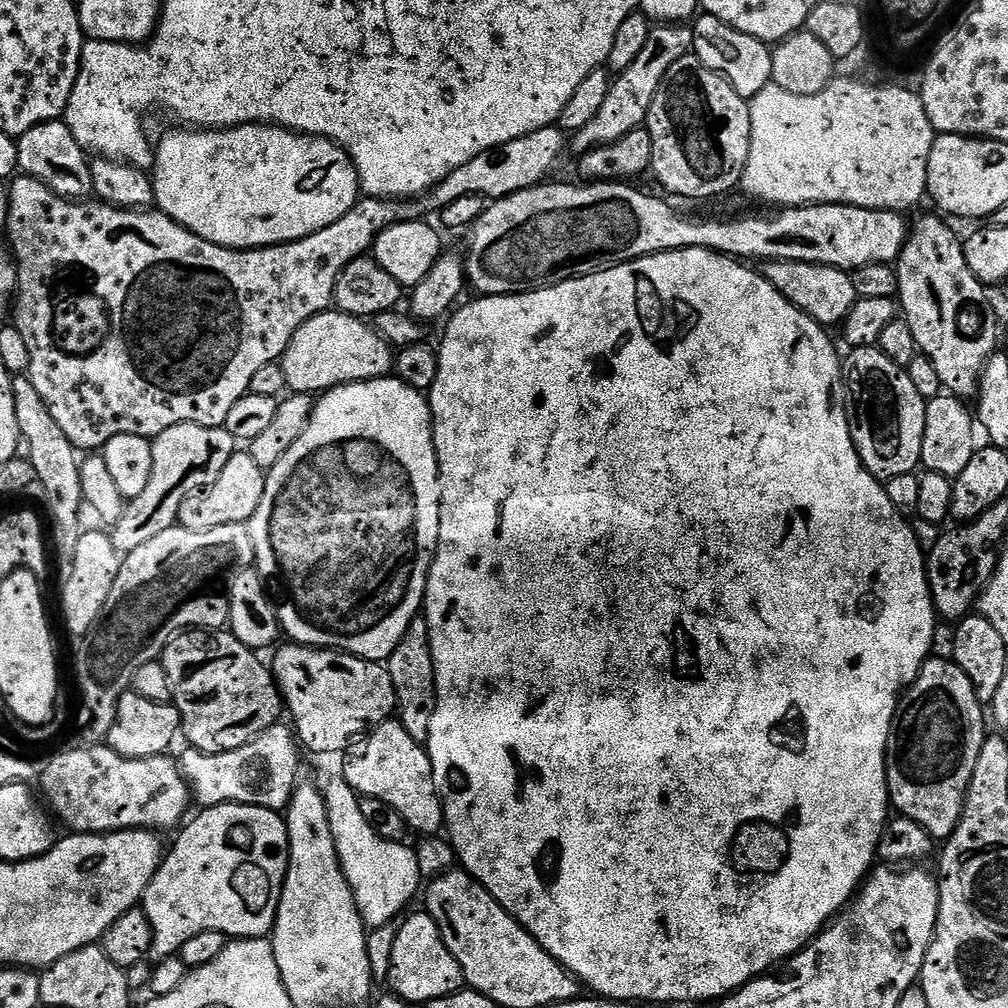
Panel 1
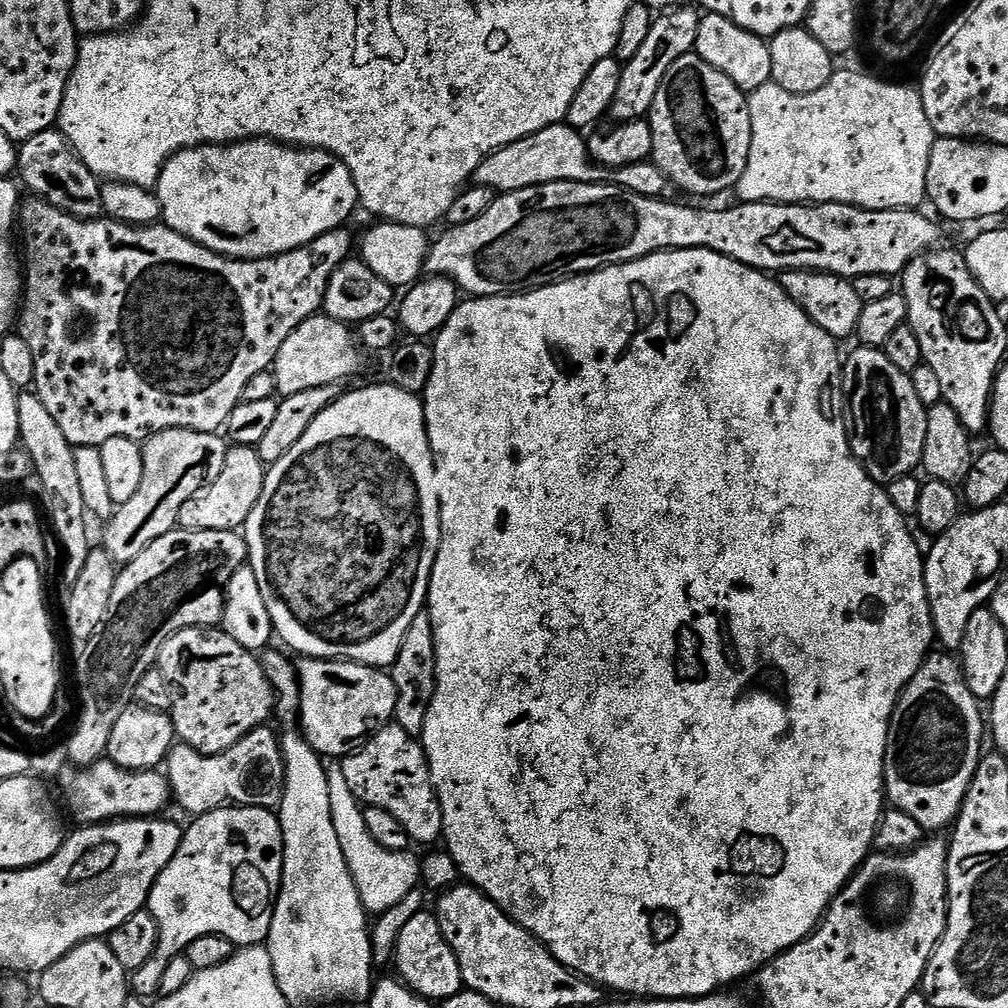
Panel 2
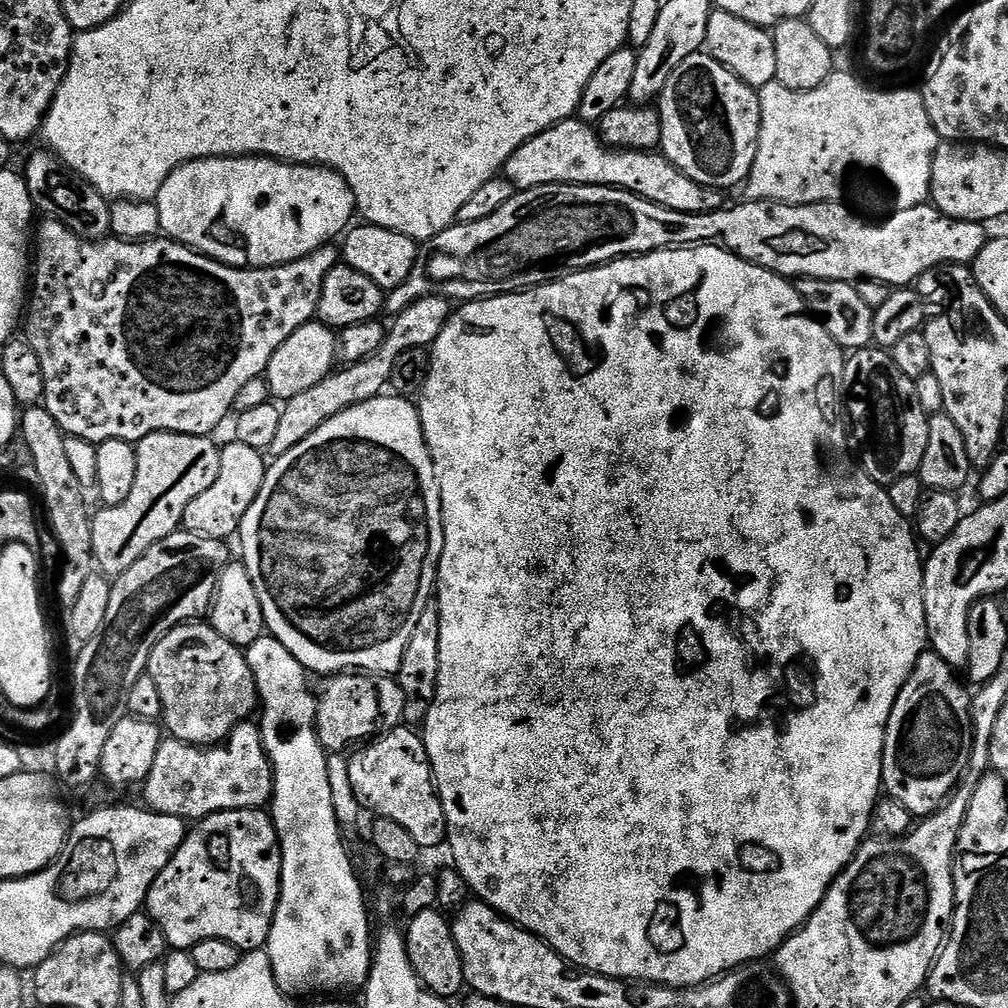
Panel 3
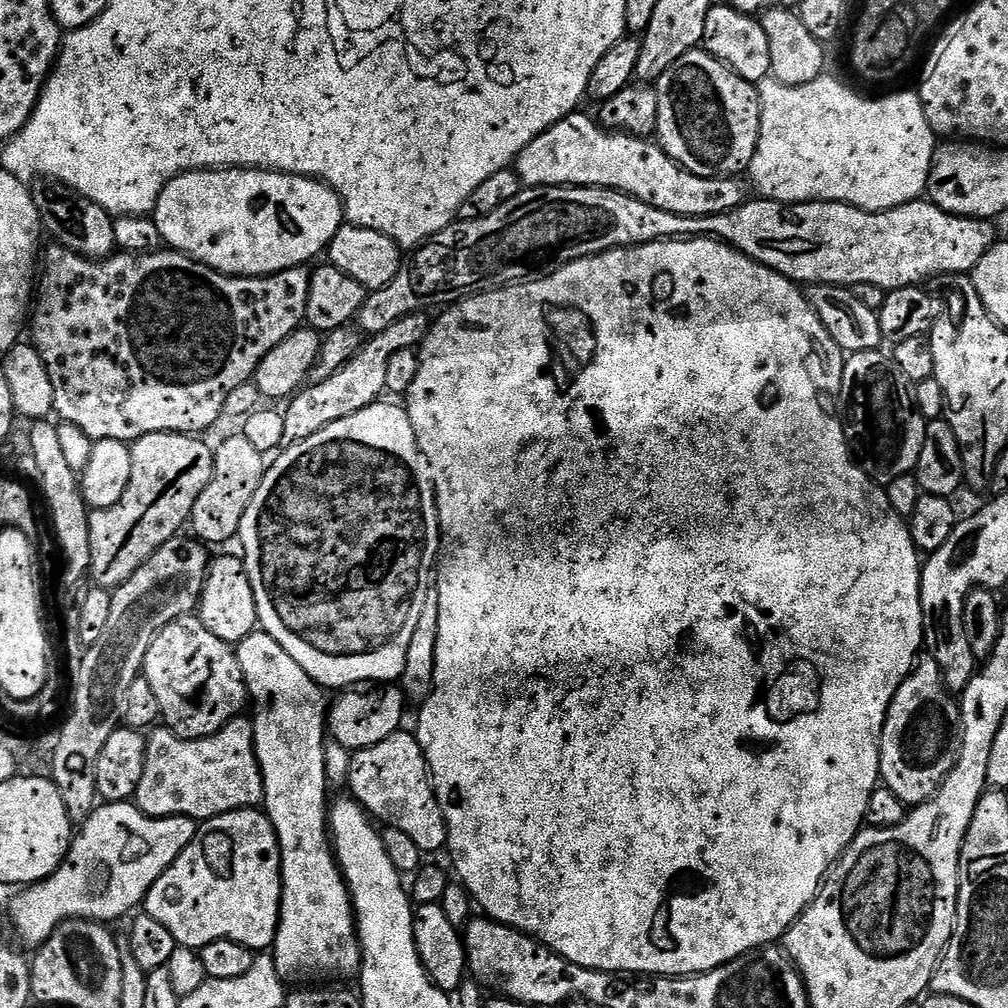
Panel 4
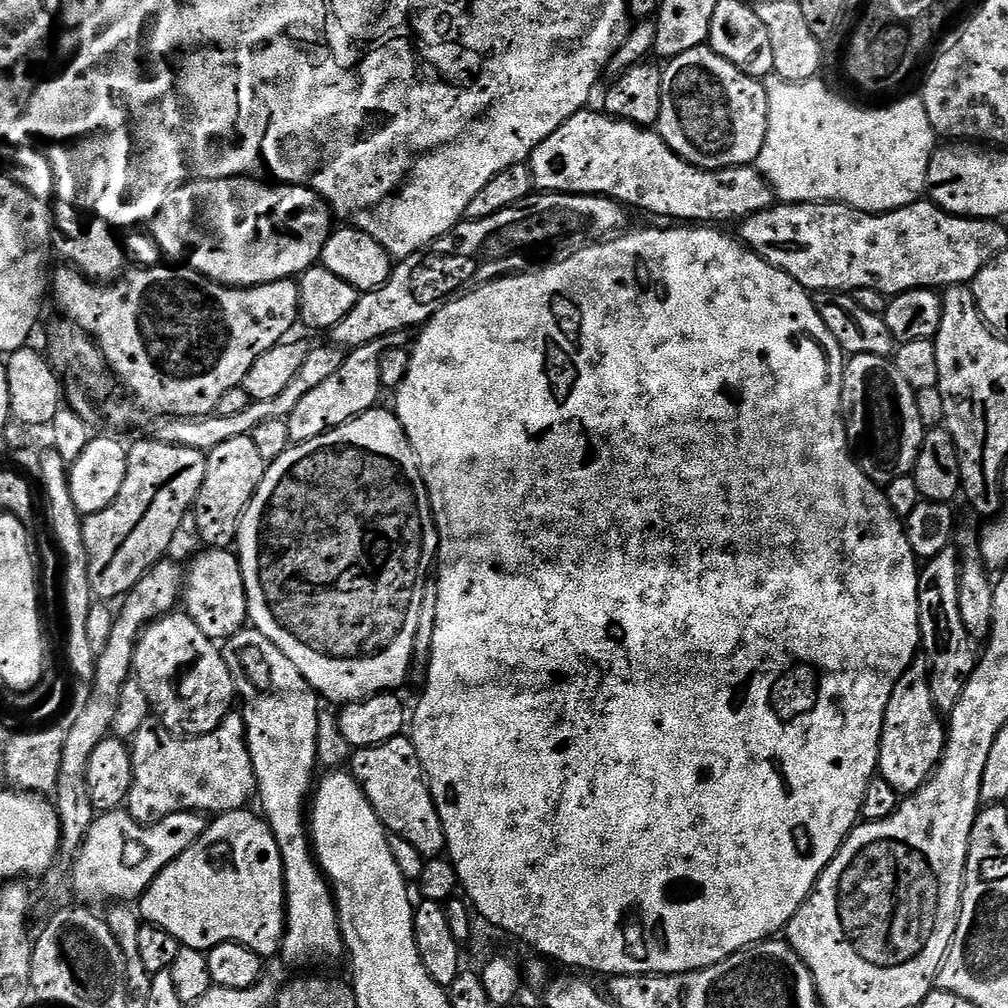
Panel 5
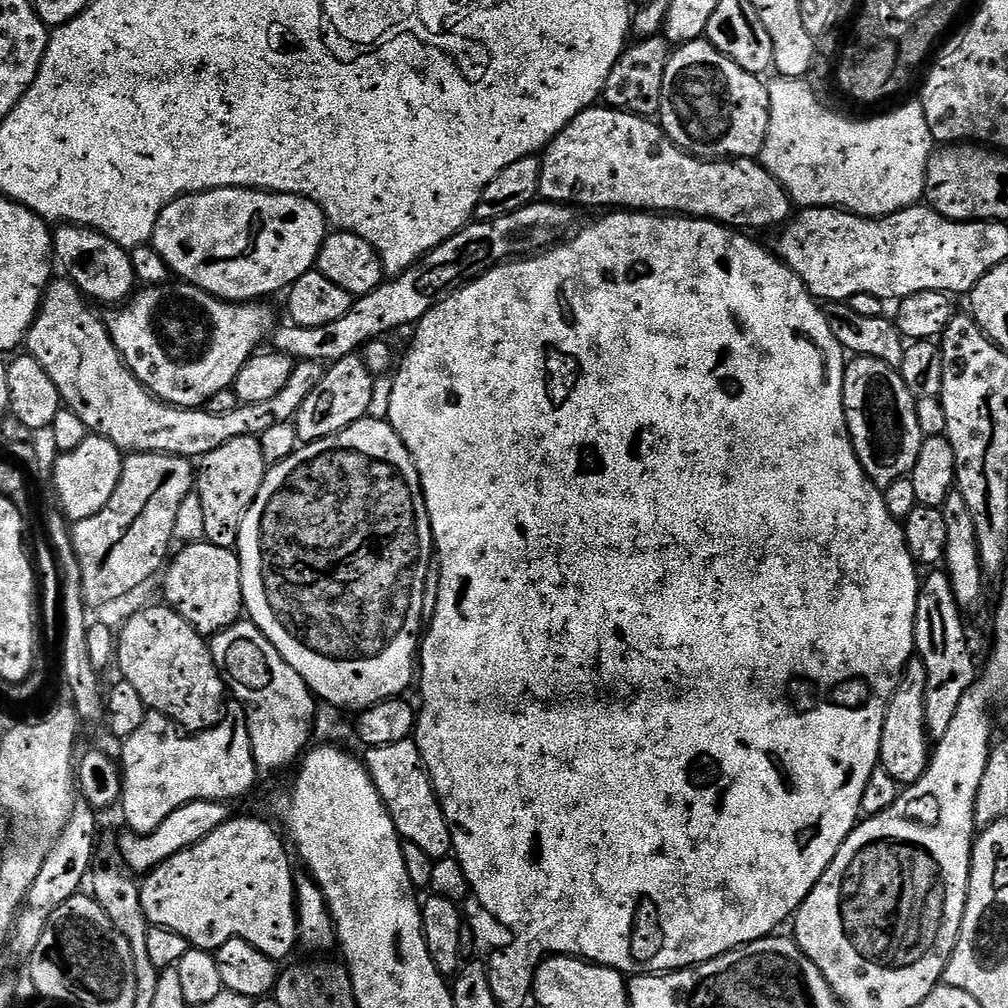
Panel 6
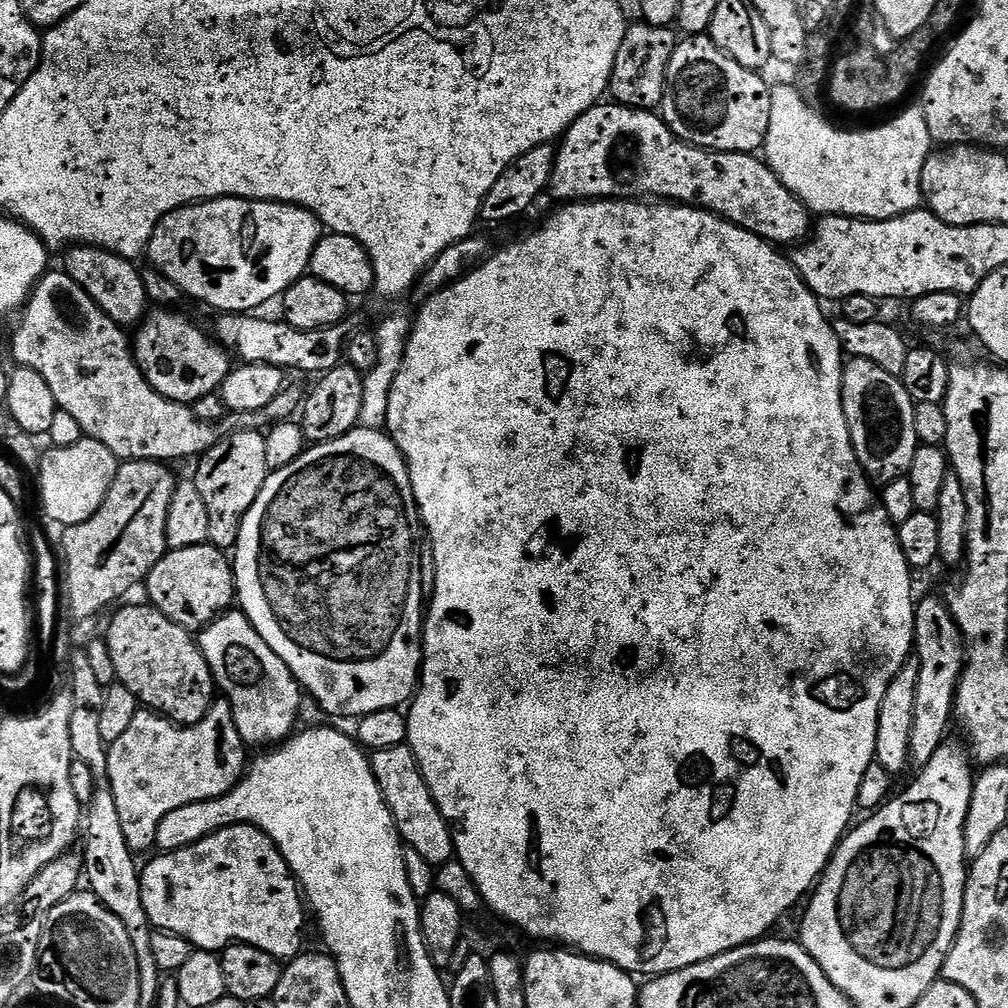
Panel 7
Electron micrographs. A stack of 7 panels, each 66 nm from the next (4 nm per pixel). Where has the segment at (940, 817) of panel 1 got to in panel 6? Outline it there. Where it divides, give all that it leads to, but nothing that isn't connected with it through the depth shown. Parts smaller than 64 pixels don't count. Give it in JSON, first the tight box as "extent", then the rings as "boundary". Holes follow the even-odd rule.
{"extent":[879,658,930,786],"boundary":[[[913,658],[904,667],[900,684],[892,701],[888,703],[880,743],[879,767],[884,768],[886,774],[890,774],[890,778],[894,778],[901,786],[918,782],[918,778],[922,778],[922,774],[928,769],[930,741],[926,726],[925,690],[926,666],[918,658]]]}

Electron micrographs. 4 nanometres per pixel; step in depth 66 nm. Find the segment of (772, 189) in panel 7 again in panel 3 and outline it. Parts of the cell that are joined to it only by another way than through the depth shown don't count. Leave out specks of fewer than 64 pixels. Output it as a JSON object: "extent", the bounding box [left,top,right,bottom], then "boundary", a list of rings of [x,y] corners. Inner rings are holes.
{"extent":[503,118,725,212],"boundary":[[[578,118],[564,120],[553,128],[540,132],[530,138],[504,163],[503,175],[512,183],[513,189],[537,188],[547,184],[605,184],[608,188],[622,188],[632,192],[663,208],[678,210],[679,212],[713,212],[715,208],[725,207],[725,193],[719,188],[708,188],[705,184],[694,182],[686,178],[663,155],[651,156],[648,150],[609,150],[600,142],[600,137],[589,125],[583,124]]]}

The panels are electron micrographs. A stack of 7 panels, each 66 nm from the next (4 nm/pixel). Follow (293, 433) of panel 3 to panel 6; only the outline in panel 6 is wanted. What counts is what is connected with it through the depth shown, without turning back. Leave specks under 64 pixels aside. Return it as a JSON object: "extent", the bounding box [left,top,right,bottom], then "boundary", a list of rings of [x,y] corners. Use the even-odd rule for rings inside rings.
{"extent":[295,355,376,445],"boundary":[[[363,355],[347,356],[325,371],[322,382],[298,406],[295,418],[296,439],[301,445],[313,444],[322,438],[330,438],[346,430],[354,422],[365,419],[370,410],[370,398],[374,398],[376,380],[364,364]]]}

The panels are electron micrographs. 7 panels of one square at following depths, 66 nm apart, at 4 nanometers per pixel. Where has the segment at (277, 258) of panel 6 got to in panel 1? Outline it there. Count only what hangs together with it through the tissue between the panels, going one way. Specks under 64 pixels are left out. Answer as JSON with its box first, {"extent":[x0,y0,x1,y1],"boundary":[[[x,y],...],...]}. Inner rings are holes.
{"extent":[150,124,361,248],"boundary":[[[243,124],[237,128],[217,128],[215,130],[180,130],[168,132],[154,148],[154,163],[150,169],[150,179],[156,191],[156,204],[159,211],[166,213],[170,219],[178,221],[184,228],[198,234],[204,240],[214,242],[227,248],[268,248],[271,244],[289,244],[306,238],[342,218],[357,200],[361,199],[360,179],[352,159],[340,149],[333,140],[322,136],[305,136],[293,132],[291,128],[282,128],[274,124]]]}

